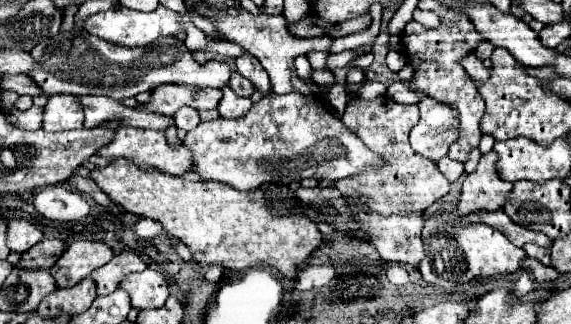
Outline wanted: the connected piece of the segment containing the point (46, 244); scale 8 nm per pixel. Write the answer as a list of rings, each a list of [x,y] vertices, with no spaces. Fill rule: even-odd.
[[[44,238],[34,248],[26,250],[16,266],[20,268],[50,268],[62,256],[66,244],[58,238]]]

